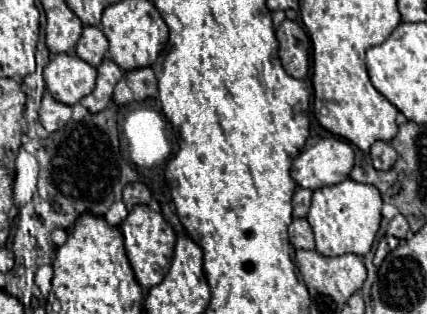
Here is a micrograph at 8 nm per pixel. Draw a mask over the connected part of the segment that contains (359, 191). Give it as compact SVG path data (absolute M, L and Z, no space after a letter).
M346 178L334 186L318 188L312 196L312 206L308 212L308 222L316 236L316 250L324 256L340 254L358 254L364 256L370 252L376 232L380 228L380 210L382 198L376 186L362 184L352 178Z

